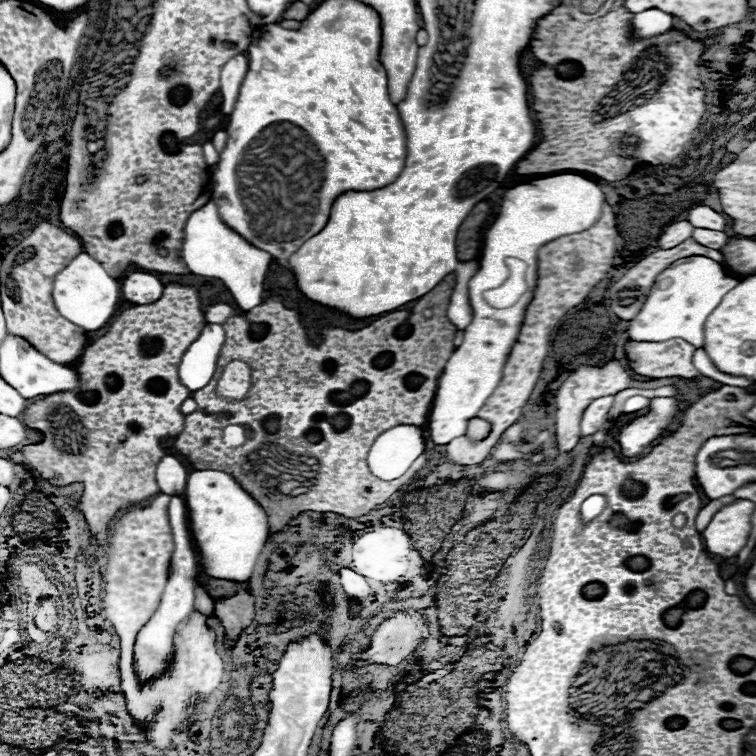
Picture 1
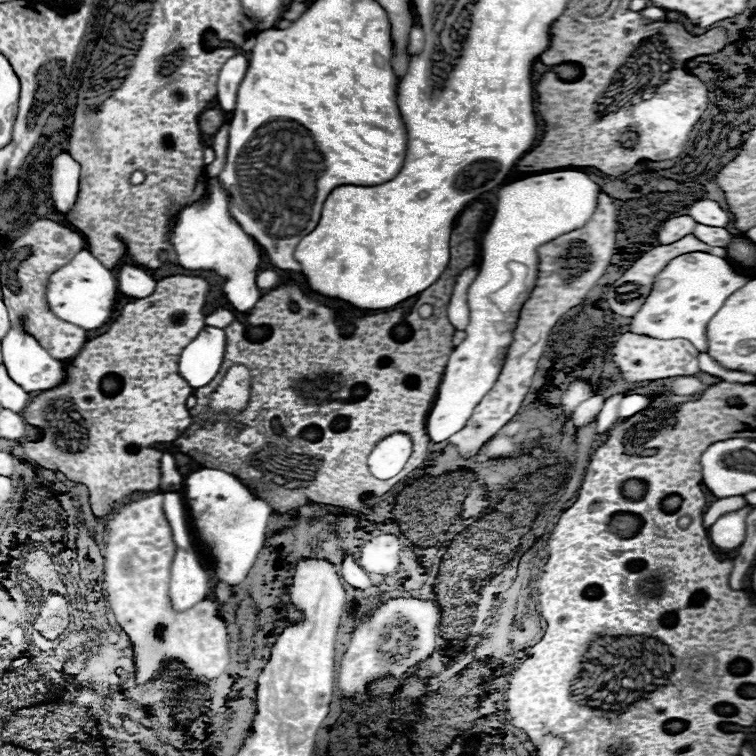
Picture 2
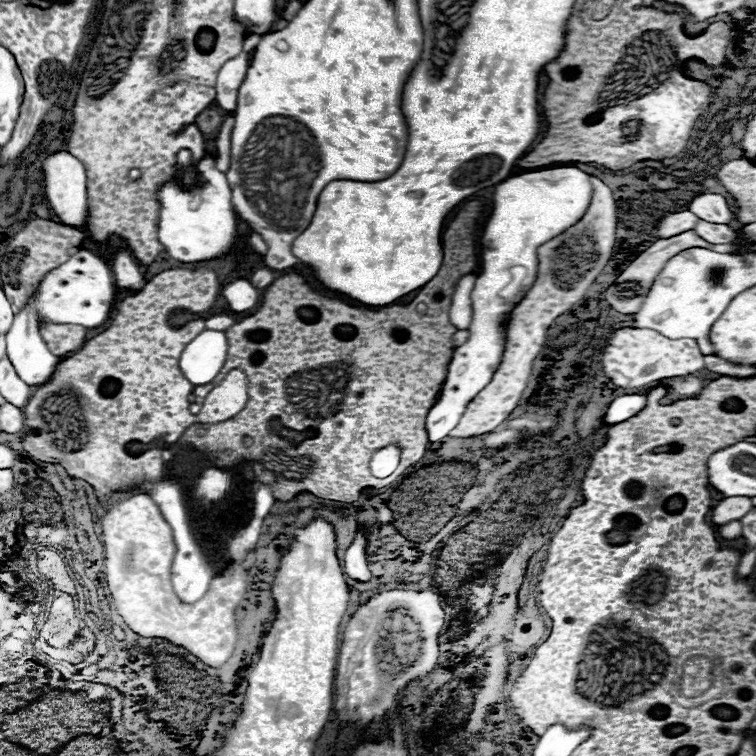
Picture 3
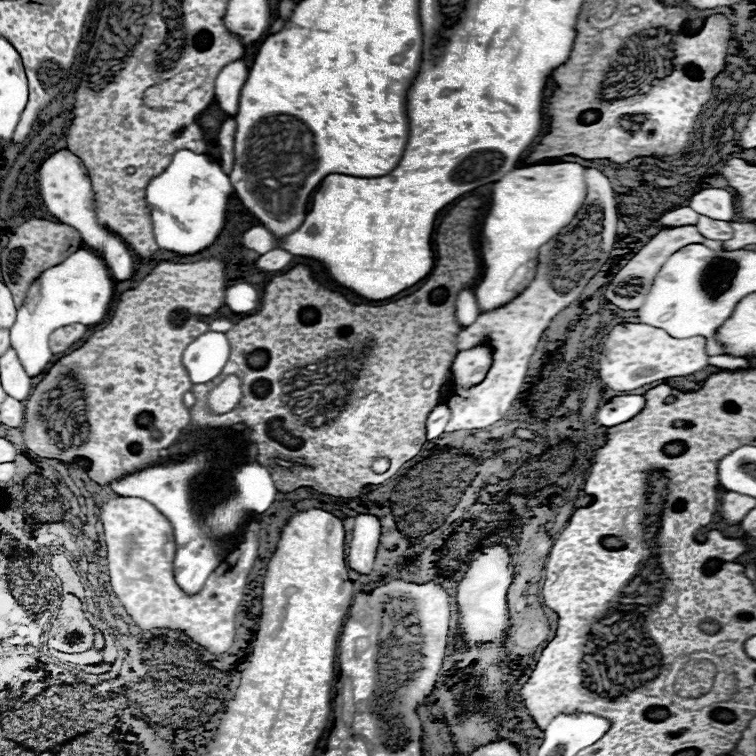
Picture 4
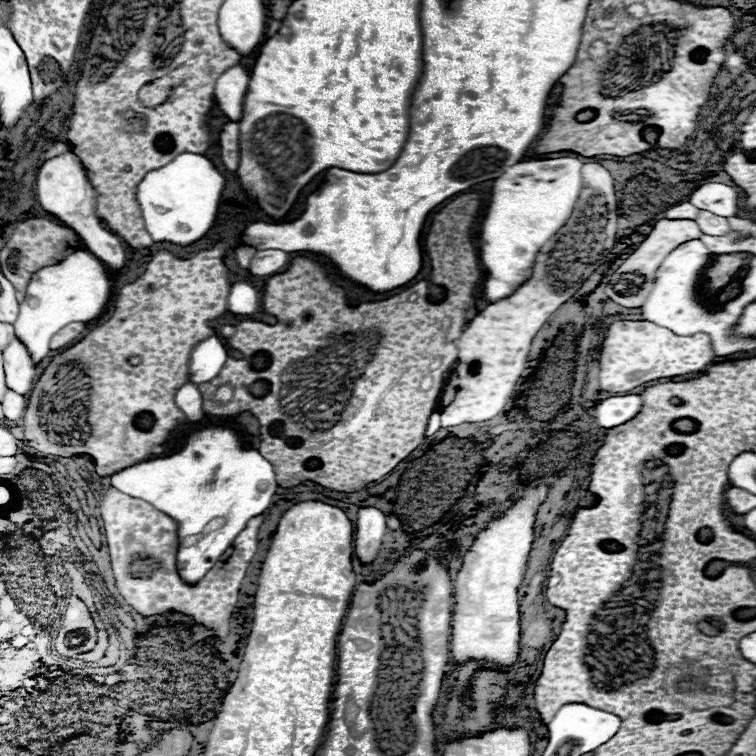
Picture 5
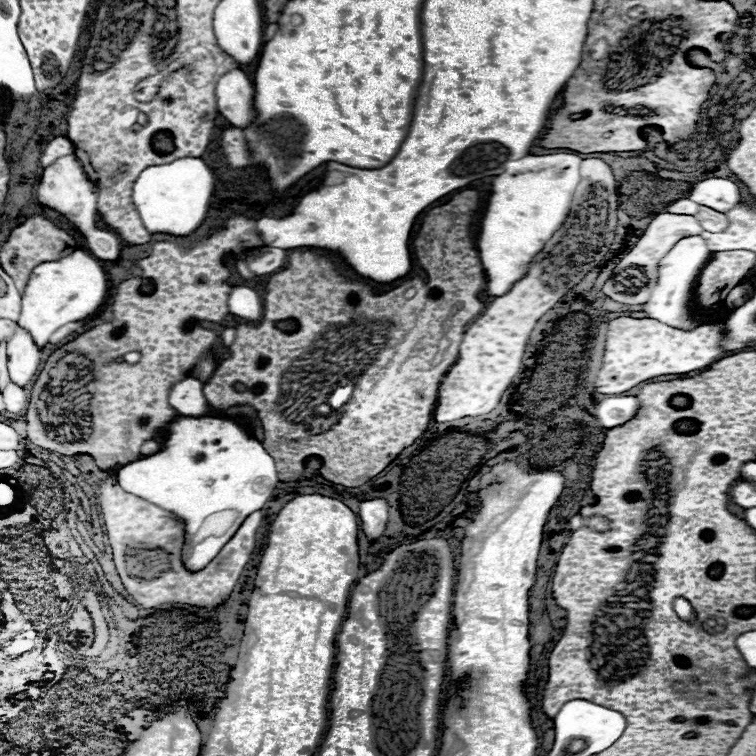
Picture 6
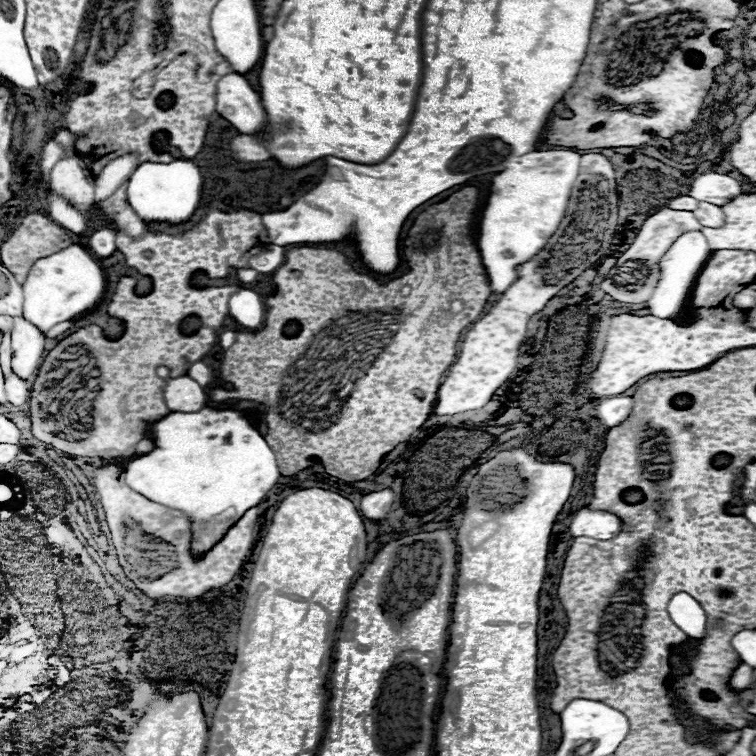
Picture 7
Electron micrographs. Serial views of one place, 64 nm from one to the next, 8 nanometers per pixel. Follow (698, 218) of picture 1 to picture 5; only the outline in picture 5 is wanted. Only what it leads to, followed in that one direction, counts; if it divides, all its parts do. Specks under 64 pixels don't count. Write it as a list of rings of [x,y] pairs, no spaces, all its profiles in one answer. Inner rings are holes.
[[[716,182],[702,184],[690,194],[690,202],[700,210],[724,218],[736,216],[738,212],[738,192],[726,184],[716,184]]]

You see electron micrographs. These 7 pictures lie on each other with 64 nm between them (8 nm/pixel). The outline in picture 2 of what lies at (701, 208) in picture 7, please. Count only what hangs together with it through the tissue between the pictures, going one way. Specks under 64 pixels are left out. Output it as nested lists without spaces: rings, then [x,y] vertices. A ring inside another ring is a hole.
[[[696,224],[696,230],[694,230],[694,236],[702,242],[706,242],[708,246],[726,246],[732,242],[732,234],[724,228],[710,228],[710,226],[702,226],[702,224]]]

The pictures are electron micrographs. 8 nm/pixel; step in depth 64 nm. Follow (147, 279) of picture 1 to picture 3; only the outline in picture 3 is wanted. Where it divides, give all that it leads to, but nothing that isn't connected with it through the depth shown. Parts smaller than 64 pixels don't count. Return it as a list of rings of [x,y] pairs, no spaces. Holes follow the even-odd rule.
[[[116,248],[112,256],[112,272],[116,278],[116,284],[126,290],[142,290],[146,286],[146,278],[138,266],[138,262],[132,258],[132,254],[126,248]]]

